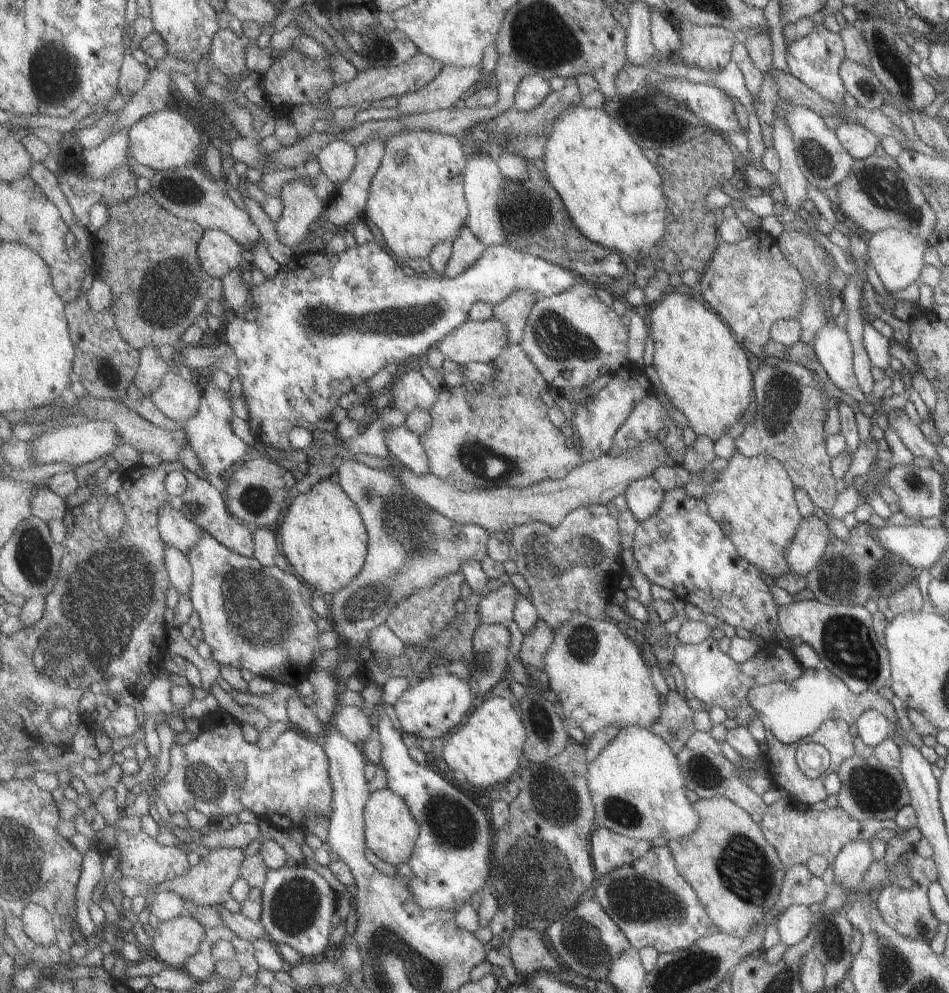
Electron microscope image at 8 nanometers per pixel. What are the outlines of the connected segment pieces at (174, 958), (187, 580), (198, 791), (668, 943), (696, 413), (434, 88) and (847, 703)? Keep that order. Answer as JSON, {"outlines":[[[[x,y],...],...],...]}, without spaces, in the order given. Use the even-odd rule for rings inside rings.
{"outlines":[[[[177,916],[172,920],[161,921],[155,928],[152,946],[157,956],[166,966],[181,968],[199,951],[205,940],[206,928],[192,916]]],[[[164,543],[164,549],[165,568],[167,568],[169,584],[178,594],[190,596],[189,592],[191,592],[191,586],[193,586],[193,570],[189,558],[181,548]]],[[[219,708],[219,712],[211,714],[211,728],[200,732],[195,740],[189,743],[172,745],[170,748],[170,770],[161,780],[161,784],[154,786],[153,798],[160,798],[169,812],[184,813],[187,810],[199,810],[210,818],[210,822],[217,824],[229,814],[238,816],[245,810],[255,812],[259,817],[279,826],[287,832],[303,826],[303,820],[309,812],[324,814],[331,818],[329,808],[333,805],[334,789],[329,775],[329,758],[324,747],[317,742],[316,737],[305,734],[295,726],[285,730],[267,749],[261,749],[257,744],[250,744],[243,738],[241,722],[229,712]],[[237,764],[245,764],[247,778],[241,786],[235,786],[231,780],[231,770]]],[[[668,845],[654,847],[643,859],[603,876],[595,895],[637,951],[645,947],[655,948],[659,953],[685,950],[713,934],[711,926],[715,924],[696,890],[677,869],[676,858]]],[[[677,288],[670,289],[659,302],[655,302],[653,306],[650,306],[649,310],[649,334],[653,338],[654,342],[654,361],[653,366],[658,374],[658,379],[661,382],[662,388],[667,395],[667,398],[670,402],[677,408],[685,417],[688,419],[690,428],[694,431],[695,434],[703,434],[703,436],[709,436],[713,441],[719,440],[725,436],[727,428],[731,428],[733,424],[737,424],[743,414],[747,412],[749,404],[753,402],[753,370],[749,368],[751,360],[745,352],[743,345],[737,342],[737,336],[732,332],[732,329],[721,319],[719,314],[716,314],[712,309],[707,308],[703,302],[699,302],[699,296],[696,292],[679,292]]],[[[447,64],[428,86],[401,97],[397,109],[402,115],[417,115],[452,108],[459,98],[465,97],[465,92],[473,84],[481,81],[481,68],[482,64],[469,68]]],[[[824,668],[803,669],[801,676],[789,682],[773,682],[765,685],[753,686],[749,690],[747,702],[751,704],[753,712],[760,722],[775,740],[781,743],[795,743],[810,733],[813,733],[825,720],[837,719],[847,725],[855,723],[856,718],[865,710],[877,710],[881,716],[885,716],[889,722],[895,724],[897,716],[889,701],[879,694],[864,691],[853,694],[847,690],[847,686],[841,679],[831,674]]]]}

